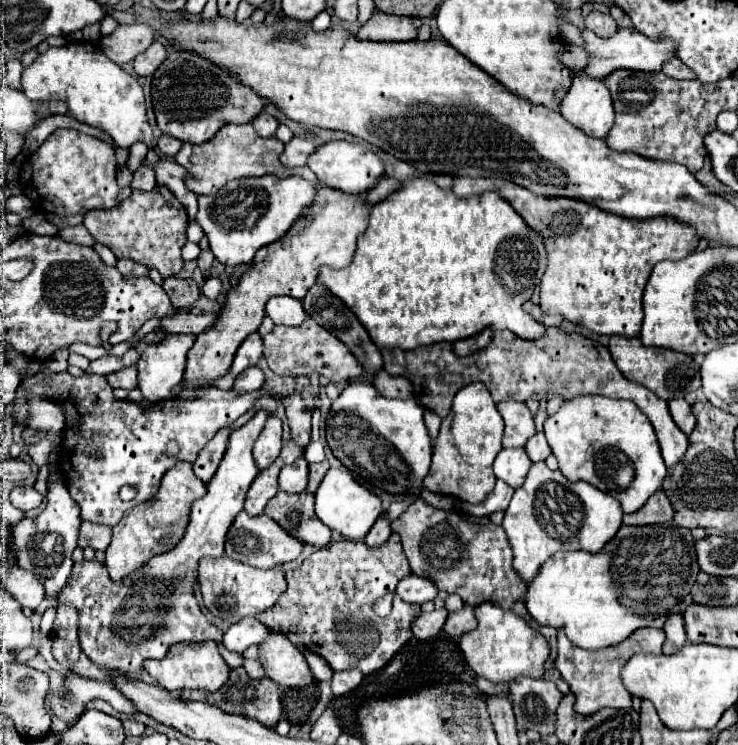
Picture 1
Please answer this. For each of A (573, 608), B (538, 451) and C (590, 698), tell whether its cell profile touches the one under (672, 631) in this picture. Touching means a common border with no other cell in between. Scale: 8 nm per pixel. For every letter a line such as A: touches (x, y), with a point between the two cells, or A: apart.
A: touches (668, 617)
B: apart
C: touches (664, 640)

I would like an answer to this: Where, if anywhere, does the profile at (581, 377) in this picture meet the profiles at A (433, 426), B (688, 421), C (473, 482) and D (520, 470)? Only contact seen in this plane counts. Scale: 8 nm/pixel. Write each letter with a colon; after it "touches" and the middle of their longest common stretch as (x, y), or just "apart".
A: touches (434, 411)
B: touches (674, 421)
C: touches (473, 382)
D: apart

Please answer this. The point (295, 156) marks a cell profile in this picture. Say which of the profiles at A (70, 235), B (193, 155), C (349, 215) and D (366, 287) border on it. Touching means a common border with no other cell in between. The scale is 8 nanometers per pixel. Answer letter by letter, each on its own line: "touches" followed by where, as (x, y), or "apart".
A: apart
B: touches (281, 160)
C: apart
D: apart

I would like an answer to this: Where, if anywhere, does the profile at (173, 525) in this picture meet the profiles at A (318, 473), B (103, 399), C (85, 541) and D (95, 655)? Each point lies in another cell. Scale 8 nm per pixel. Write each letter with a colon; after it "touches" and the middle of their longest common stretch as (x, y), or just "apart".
A: apart
B: touches (155, 492)
C: touches (111, 539)
D: touches (163, 552)

